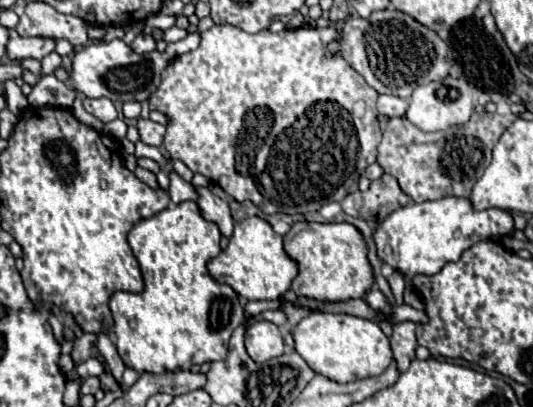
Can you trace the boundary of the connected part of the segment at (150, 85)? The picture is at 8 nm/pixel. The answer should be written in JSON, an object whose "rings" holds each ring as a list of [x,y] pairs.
{"rings":[[[188,34],[184,40],[180,42],[172,42],[168,44],[168,48],[162,52],[154,50],[150,54],[136,54],[132,52],[132,48],[122,42],[122,40],[112,40],[112,42],[92,42],[88,46],[84,46],[80,52],[76,52],[74,62],[72,62],[72,84],[76,86],[78,92],[82,92],[88,98],[108,98],[112,102],[128,102],[128,100],[136,100],[136,102],[144,102],[152,96],[152,92],[156,92],[156,88],[160,86],[160,74],[162,70],[182,52],[190,52],[200,44],[200,34]]]}

